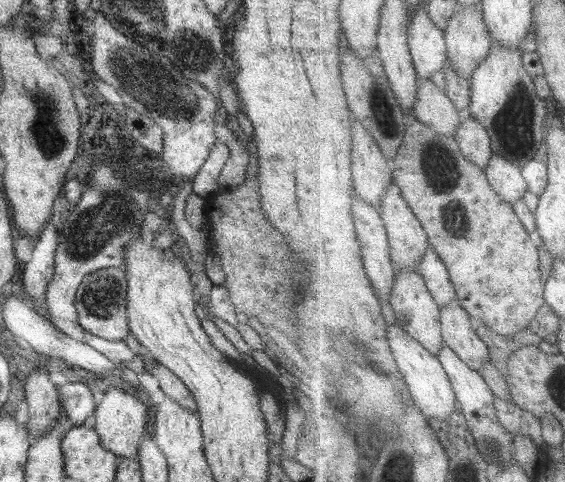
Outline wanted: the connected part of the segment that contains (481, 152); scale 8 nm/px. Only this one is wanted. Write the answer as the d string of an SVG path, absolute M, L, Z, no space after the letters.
M463 113L462 118L460 130L456 132L460 146L468 159L487 169L491 166L495 155L491 132L484 123L480 122L480 119L469 116L467 113Z

